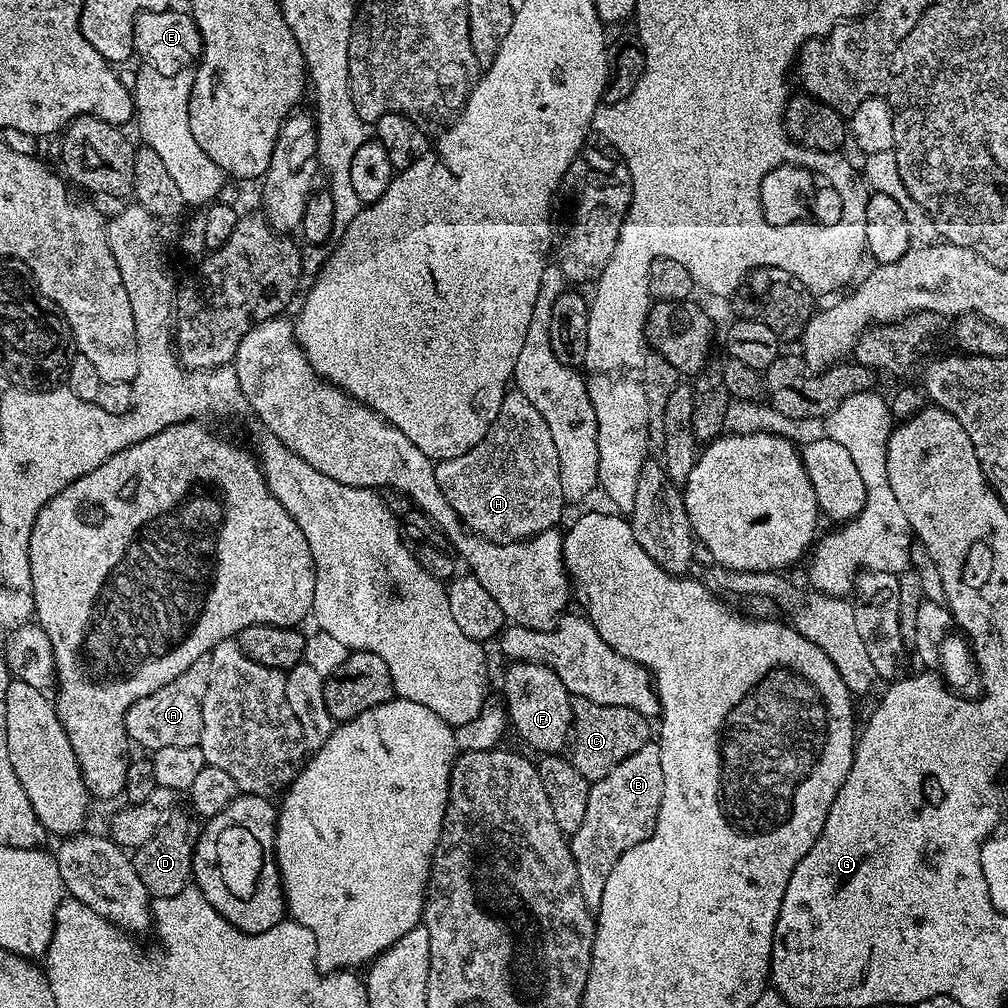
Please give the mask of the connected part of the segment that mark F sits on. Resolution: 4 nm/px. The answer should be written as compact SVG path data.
M517 660L504 672L506 716L516 732L539 754L560 754L569 747L572 735L572 696L562 686L562 678L547 664Z

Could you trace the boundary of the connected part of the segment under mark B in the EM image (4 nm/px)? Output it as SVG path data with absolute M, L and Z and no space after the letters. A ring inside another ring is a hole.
M649 742L642 750L634 750L634 754L618 762L604 780L597 780L589 787L586 818L582 818L582 826L570 836L574 866L578 866L578 886L588 908L600 907L602 890L606 890L606 878L610 878L614 862L618 862L626 850L650 838L658 822L663 793L662 758L656 742Z

